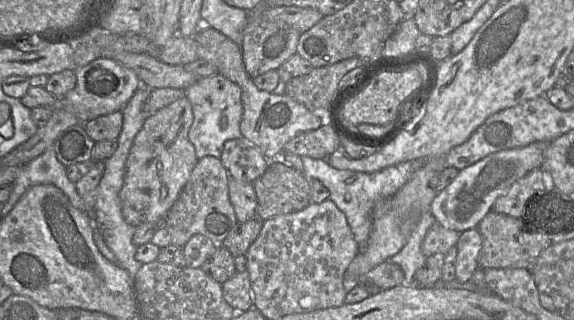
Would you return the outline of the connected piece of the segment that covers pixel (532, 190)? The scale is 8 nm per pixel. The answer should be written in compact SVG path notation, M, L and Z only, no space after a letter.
M542 168L534 169L516 180L506 194L498 197L492 210L519 218L522 222L528 214L531 200L538 195L547 194L548 189L555 189L549 173L545 171L542 173Z

